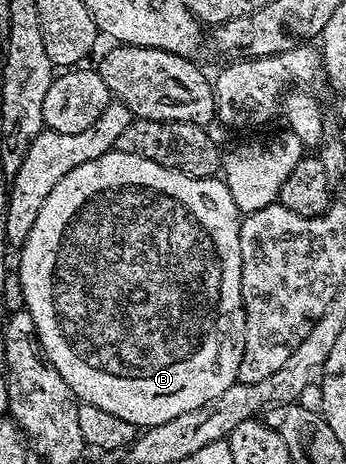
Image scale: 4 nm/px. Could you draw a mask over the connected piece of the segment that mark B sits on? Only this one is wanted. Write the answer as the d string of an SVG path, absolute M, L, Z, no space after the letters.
M112 151L101 155L101 159L89 159L89 163L81 163L81 167L73 167L49 196L41 207L37 220L33 222L33 231L29 231L29 239L18 250L19 253L19 285L23 288L22 304L33 315L33 323L37 327L39 342L43 348L43 356L50 361L51 366L69 383L69 387L84 405L101 407L101 411L109 411L109 415L117 415L120 419L129 419L137 427L146 427L165 423L165 419L173 419L185 411L193 411L193 407L201 407L201 403L209 403L209 399L217 399L221 391L229 391L229 387L239 380L239 368L241 367L241 355L245 355L245 311L243 310L243 296L241 295L241 231L239 222L241 214L237 203L233 203L233 195L229 195L229 187L218 176L214 177L190 177L187 173L178 173L169 167L161 167L161 163L153 163L153 159L141 159L141 155L129 155Z

